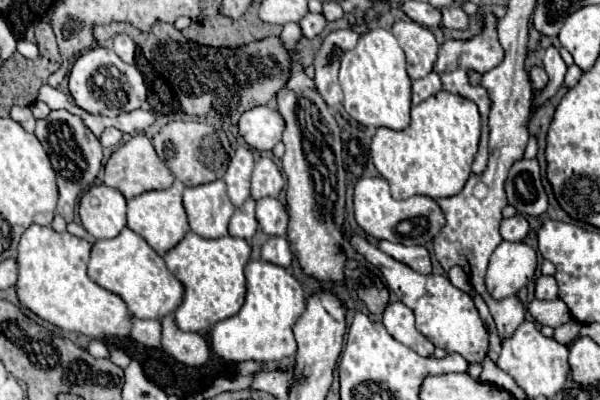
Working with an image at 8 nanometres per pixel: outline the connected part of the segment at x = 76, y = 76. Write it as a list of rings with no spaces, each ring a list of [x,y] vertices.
[[[105,47],[89,49],[77,57],[69,73],[69,91],[83,111],[107,117],[139,109],[147,97],[143,75],[137,71],[137,67],[123,63],[111,49]]]

